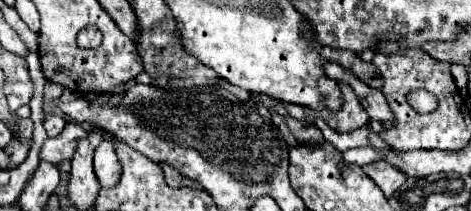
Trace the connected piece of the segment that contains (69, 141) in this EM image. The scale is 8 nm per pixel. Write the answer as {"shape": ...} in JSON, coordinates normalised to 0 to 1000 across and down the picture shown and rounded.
{"shape":[[[142,583],[142,602],[134,611],[130,640],[100,659],[91,678],[91,697],[83,716],[83,754],[117,773],[117,782],[125,782],[134,754],[151,754],[163,659],[172,659],[172,649],[180,649],[180,611],[163,583]]]}

